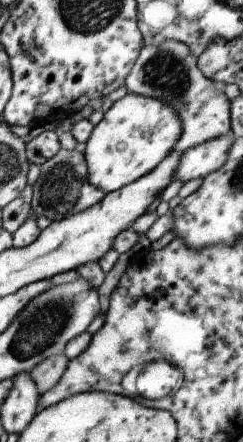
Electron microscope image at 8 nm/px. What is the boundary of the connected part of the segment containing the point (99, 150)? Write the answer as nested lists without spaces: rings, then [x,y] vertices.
[[[127,92],[111,104],[85,142],[83,157],[88,184],[109,193],[134,182],[170,154],[180,131],[180,121],[171,106],[158,99]]]

